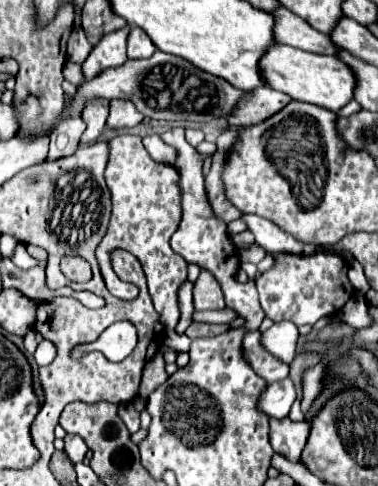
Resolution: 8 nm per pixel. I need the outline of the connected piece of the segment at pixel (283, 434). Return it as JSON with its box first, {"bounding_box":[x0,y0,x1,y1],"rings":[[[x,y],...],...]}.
{"bounding_box":[269,417,311,463],"rings":[[[289,417],[283,419],[271,419],[269,421],[271,431],[269,439],[275,449],[275,453],[285,455],[291,463],[301,461],[301,451],[307,445],[311,423],[309,421],[291,421]]]}

